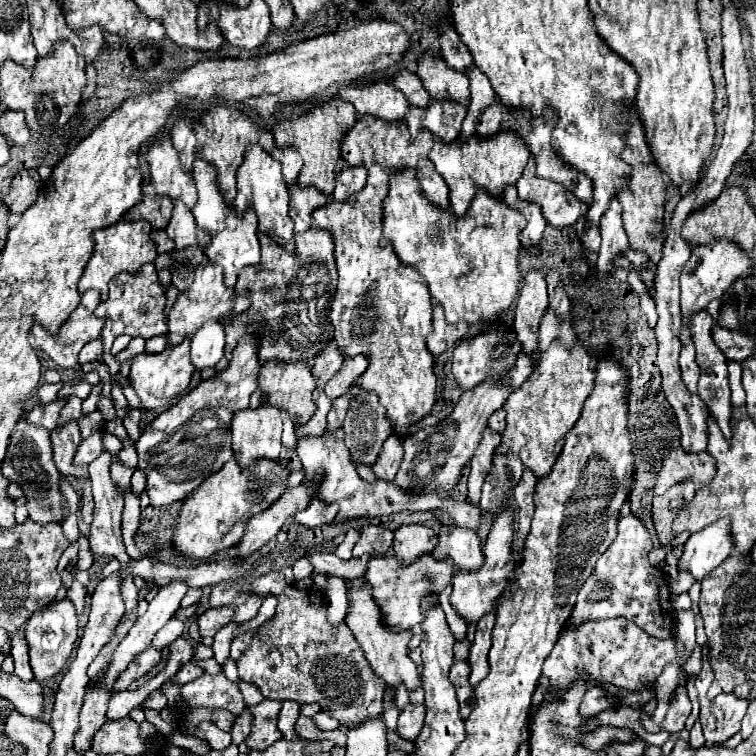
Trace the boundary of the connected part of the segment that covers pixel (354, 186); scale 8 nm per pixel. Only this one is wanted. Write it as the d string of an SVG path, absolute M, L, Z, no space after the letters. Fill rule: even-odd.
M355 167L355 169L343 169L337 173L337 181L335 181L335 199L337 201L345 201L347 197L351 197L351 193L359 193L367 180L368 171L363 167Z

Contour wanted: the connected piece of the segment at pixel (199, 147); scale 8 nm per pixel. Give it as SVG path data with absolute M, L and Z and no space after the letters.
M217 107L213 113L205 113L199 118L180 117L179 121L175 121L175 125L173 125L171 139L173 139L173 147L177 149L177 153L181 151L180 161L185 172L188 172L189 175L193 171L195 155L203 161L209 161L217 169L217 187L221 189L221 193L237 193L237 177L235 175L237 175L237 169L243 163L245 149L251 143L262 144L261 147L265 151L269 151L273 157L277 157L281 161L283 179L285 179L287 187L295 185L295 179L303 165L301 156L294 149L277 149L275 147L271 131L263 127L257 127L241 111L233 111L233 109L227 109L227 107Z

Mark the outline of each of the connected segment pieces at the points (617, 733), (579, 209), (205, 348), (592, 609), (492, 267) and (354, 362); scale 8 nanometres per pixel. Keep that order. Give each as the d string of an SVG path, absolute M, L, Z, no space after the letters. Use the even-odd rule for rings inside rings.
M602 726L585 735L583 745L588 749L593 749L593 751L599 751L613 740L630 742L635 738L637 738L637 735L630 729Z
M529 159L523 177L517 181L519 199L537 203L543 211L543 217L553 227L571 227L583 217L589 209L587 203L573 197L573 193L565 191L559 183L539 179L535 175L535 161Z
M207 321L191 337L191 361L197 371L215 367L223 359L225 331L219 321Z
M635 513L621 515L617 523L617 537L597 561L589 581L585 581L585 585L581 587L581 593L577 597L575 609L567 625L577 627L585 621L625 617L629 621L635 621L635 625L641 627L651 637L657 639L671 637L673 607L669 601L669 585L663 573L655 569L647 559L651 547L653 545L651 545L651 535L647 525ZM601 601L609 601L609 605L607 603L601 605Z
M403 169L401 173L389 175L389 195L385 199L383 207L383 235L391 241L397 257L417 269L427 279L429 293L435 301L441 303L445 311L445 321L457 323L467 321L479 323L479 321L497 321L509 311L511 303L515 301L521 285L521 267L519 267L519 249L521 249L521 229L525 229L525 217L519 211L509 209L503 199L495 199L485 193L477 193L471 207L463 217L457 217L449 211L439 211L435 205L431 205L419 189L419 183L415 179L415 171Z
M363 355L345 359L341 369L335 373L335 377L325 385L325 395L329 399L337 399L337 397L345 395L365 369L367 369L367 357L363 357Z

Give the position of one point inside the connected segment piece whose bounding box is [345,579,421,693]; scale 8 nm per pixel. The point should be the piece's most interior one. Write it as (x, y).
(388, 653)

